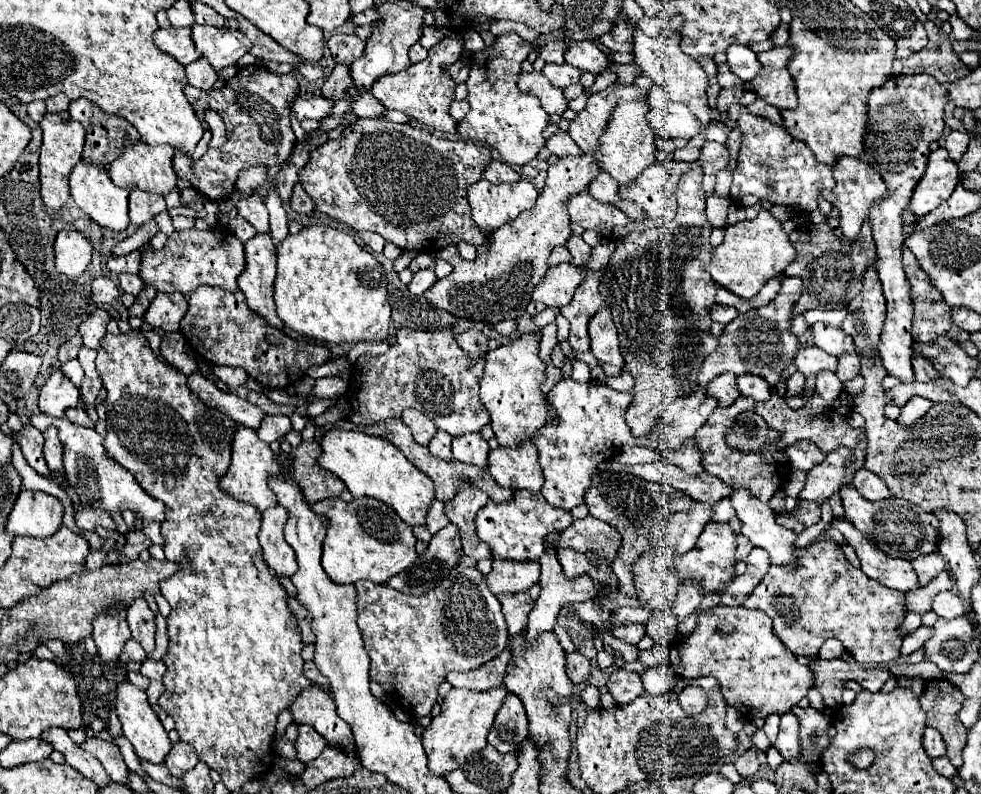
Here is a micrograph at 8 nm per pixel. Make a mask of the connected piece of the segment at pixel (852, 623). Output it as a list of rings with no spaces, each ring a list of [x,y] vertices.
[[[818,539],[806,549],[796,549],[794,563],[770,565],[764,581],[752,591],[744,603],[746,609],[762,609],[774,623],[774,633],[794,655],[816,655],[822,643],[830,637],[842,641],[846,651],[864,665],[888,665],[900,657],[904,635],[898,633],[906,617],[906,603],[902,591],[892,591],[866,577],[862,569],[856,569],[846,559],[842,547],[830,539]]]

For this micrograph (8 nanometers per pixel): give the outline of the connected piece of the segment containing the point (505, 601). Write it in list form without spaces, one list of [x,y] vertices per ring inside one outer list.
[[[524,591],[524,593],[516,593],[516,595],[498,595],[500,603],[502,603],[502,613],[506,617],[508,623],[508,633],[510,635],[518,635],[528,621],[528,613],[534,607],[534,599]]]

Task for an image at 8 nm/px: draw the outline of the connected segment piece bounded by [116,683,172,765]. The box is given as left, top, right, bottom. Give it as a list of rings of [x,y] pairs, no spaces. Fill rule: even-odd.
[[[120,683],[118,685],[118,693],[116,693],[116,713],[118,713],[118,719],[122,723],[122,733],[132,743],[134,753],[140,759],[148,761],[148,763],[154,763],[154,765],[164,763],[172,743],[170,743],[168,733],[164,731],[160,719],[156,717],[154,709],[150,707],[150,703],[146,699],[146,693],[142,689],[134,687],[132,683]]]

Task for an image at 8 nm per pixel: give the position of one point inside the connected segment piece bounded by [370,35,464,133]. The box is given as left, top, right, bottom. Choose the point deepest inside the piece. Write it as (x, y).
(424, 91)

